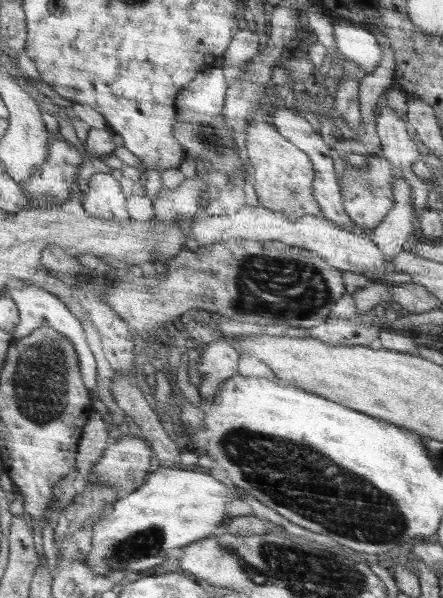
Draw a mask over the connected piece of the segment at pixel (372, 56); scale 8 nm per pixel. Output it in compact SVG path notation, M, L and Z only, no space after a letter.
M334 19L332 25L337 51L340 51L346 60L354 61L366 74L378 67L382 59L382 48L367 27L339 19Z

